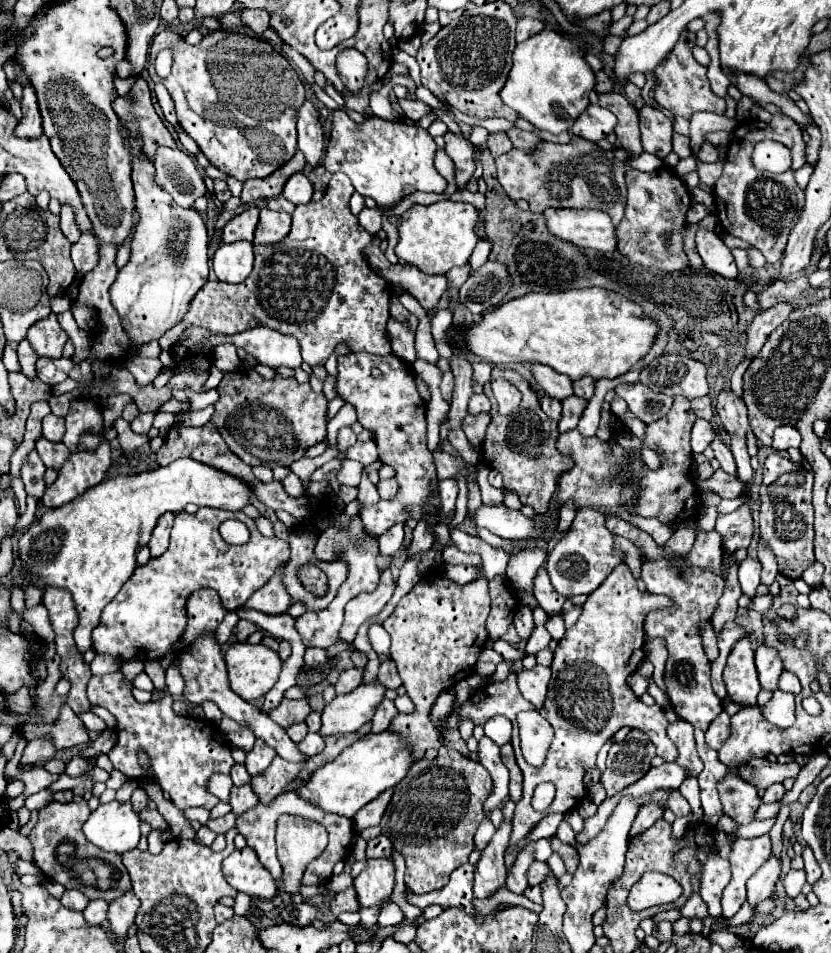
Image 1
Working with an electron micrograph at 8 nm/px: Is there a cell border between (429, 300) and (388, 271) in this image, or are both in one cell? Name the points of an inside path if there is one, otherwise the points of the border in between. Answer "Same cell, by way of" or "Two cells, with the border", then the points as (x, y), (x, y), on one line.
Same cell, by way of (430, 296)

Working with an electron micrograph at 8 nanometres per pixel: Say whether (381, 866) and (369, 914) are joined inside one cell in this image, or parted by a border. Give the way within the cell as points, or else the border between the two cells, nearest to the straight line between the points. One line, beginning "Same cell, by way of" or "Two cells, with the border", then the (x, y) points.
Two cells, with the border (361, 908), (368, 908), (380, 904), (385, 898), (388, 898), (390, 895), (392, 895)

